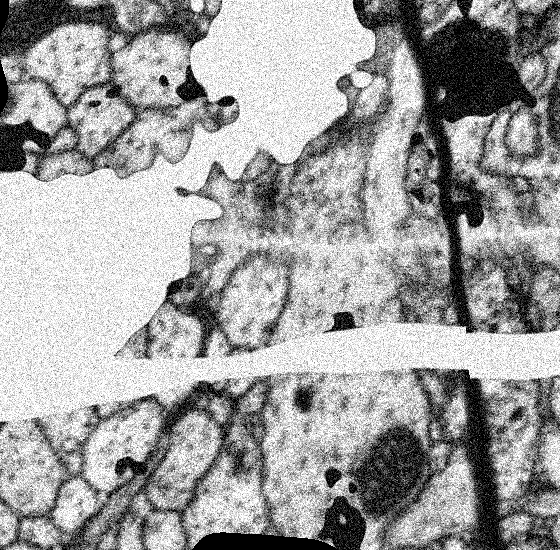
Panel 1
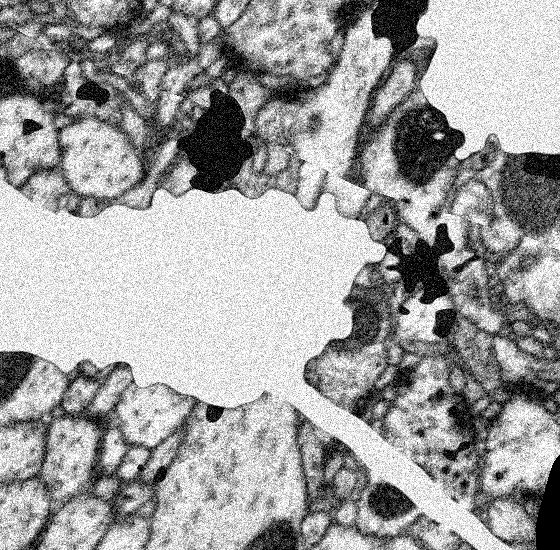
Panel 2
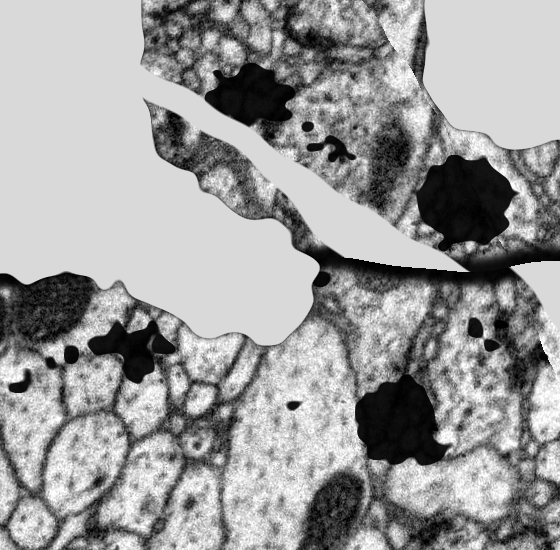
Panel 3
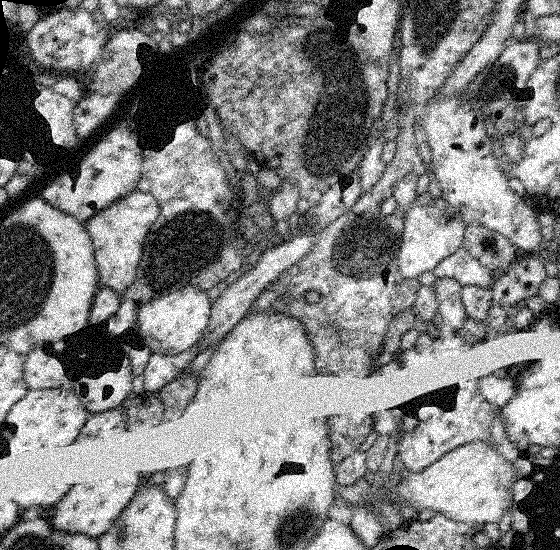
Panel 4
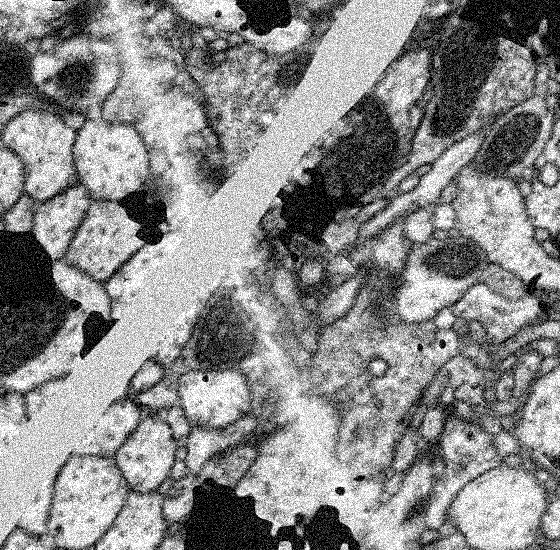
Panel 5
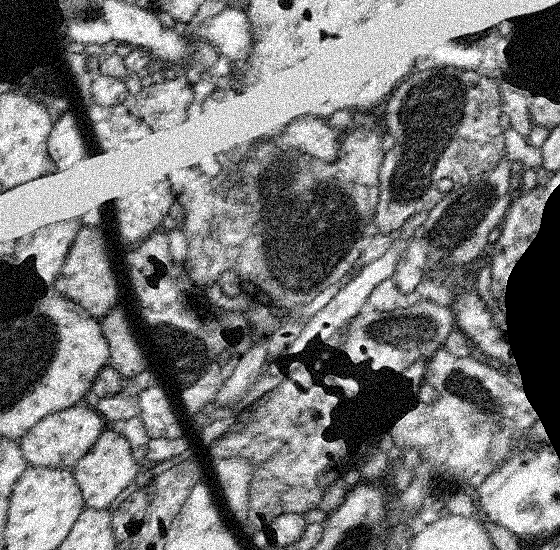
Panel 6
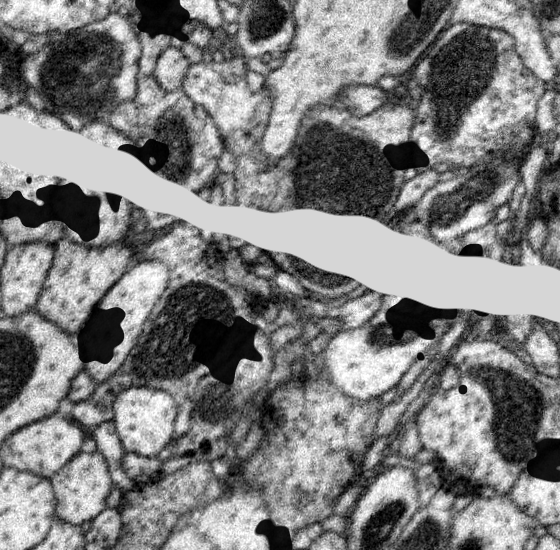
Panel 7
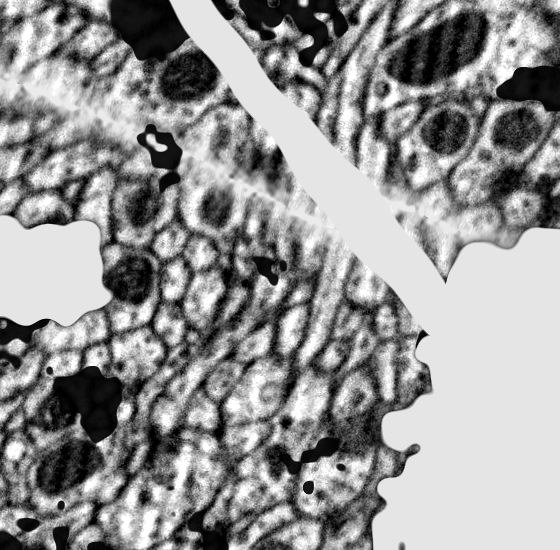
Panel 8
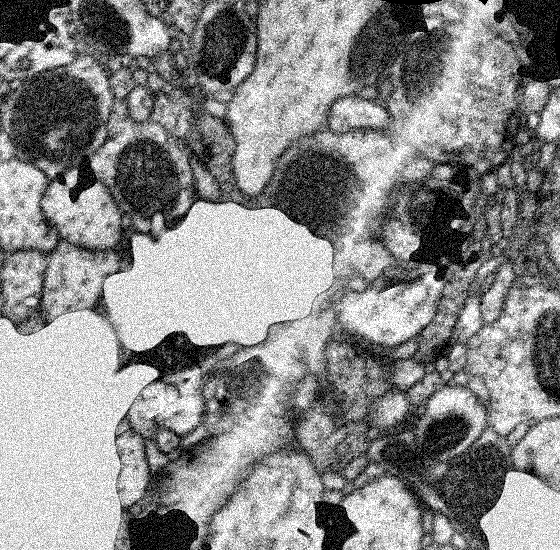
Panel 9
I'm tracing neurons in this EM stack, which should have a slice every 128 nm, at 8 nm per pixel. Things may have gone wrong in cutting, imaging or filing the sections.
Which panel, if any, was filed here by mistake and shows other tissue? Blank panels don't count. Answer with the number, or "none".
8

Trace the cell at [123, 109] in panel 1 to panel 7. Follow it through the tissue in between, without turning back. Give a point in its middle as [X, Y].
[23, 279]

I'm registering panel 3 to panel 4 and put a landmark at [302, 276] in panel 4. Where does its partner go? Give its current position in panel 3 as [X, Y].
[330, 295]

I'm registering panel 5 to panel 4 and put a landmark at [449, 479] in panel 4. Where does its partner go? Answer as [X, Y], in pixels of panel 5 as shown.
[465, 512]

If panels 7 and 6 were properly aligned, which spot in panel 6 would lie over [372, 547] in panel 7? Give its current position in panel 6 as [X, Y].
[353, 549]

